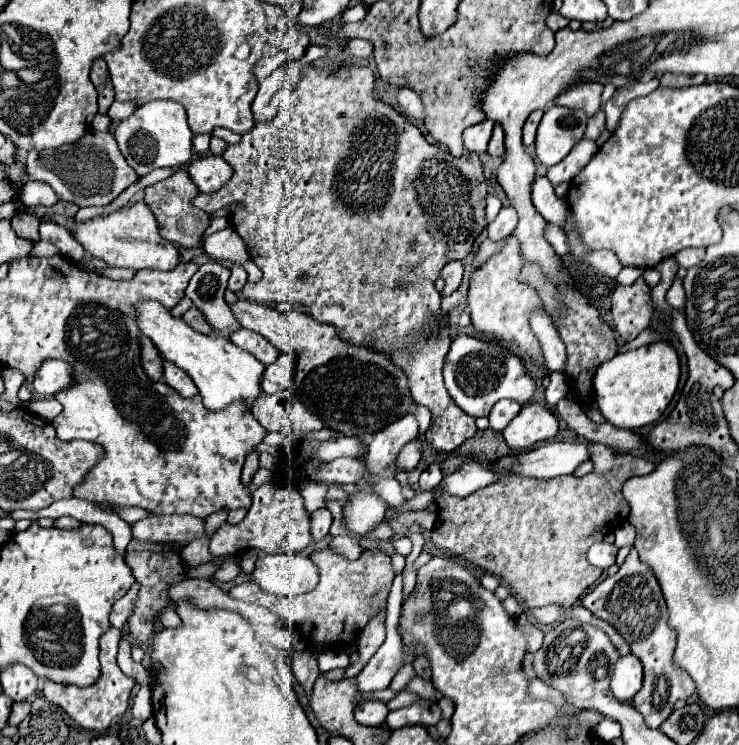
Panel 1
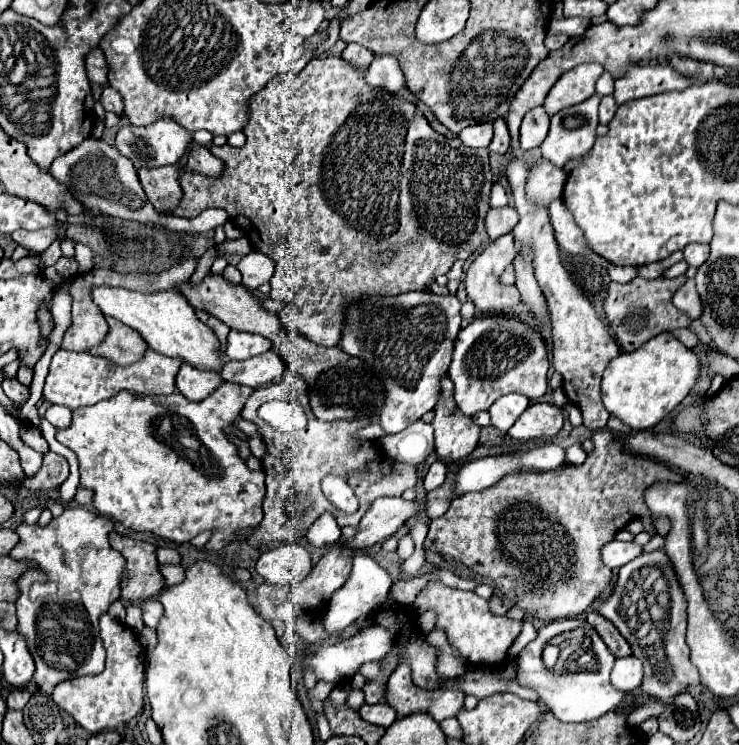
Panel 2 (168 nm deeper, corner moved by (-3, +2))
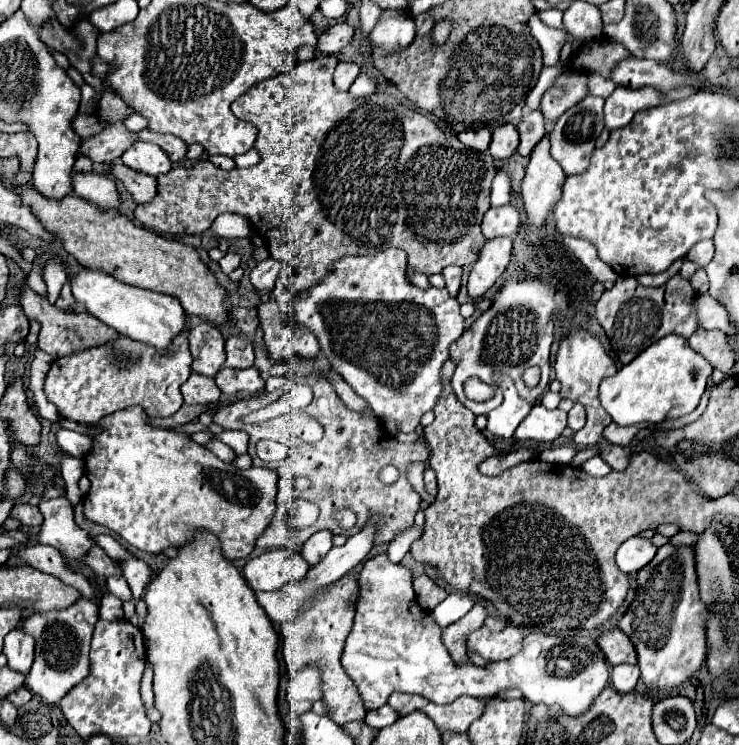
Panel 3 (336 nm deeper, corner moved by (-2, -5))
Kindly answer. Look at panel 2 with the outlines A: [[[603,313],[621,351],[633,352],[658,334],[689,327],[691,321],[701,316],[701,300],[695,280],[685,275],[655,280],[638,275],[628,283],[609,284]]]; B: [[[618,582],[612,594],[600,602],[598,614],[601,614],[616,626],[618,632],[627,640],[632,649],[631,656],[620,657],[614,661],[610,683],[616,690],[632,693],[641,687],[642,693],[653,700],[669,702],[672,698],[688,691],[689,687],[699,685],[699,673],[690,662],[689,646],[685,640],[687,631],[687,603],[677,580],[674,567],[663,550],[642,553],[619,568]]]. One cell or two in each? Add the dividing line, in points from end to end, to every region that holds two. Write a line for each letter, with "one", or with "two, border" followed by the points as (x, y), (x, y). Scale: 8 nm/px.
A: two, border (687, 279), (671, 296), (671, 301), (691, 320)
B: two, border (632, 655), (642, 663), (641, 686)

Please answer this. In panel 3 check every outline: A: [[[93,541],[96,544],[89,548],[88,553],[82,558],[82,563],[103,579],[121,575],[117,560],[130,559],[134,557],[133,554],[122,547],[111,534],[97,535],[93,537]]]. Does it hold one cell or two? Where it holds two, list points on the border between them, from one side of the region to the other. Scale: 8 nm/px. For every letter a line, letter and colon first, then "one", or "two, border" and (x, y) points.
A: two, border (96, 543), (106, 553), (116, 560)

